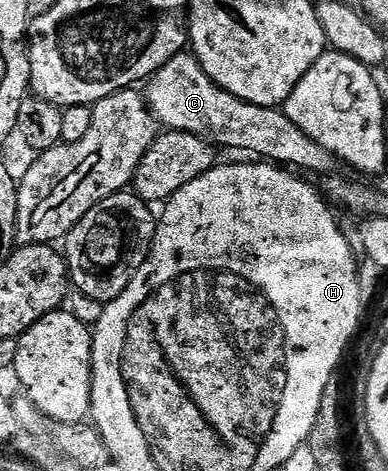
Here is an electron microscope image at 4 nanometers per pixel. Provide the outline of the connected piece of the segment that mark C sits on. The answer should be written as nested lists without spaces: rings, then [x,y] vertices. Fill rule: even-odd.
[[[182,51],[174,55],[149,78],[147,88],[149,109],[166,130],[190,133],[225,149],[242,149],[245,155],[282,167],[292,167],[306,174],[333,175],[338,172],[337,157],[331,155],[327,147],[319,147],[315,139],[303,135],[303,131],[287,119],[284,111],[277,107],[259,107],[231,95],[215,84],[207,71],[203,71],[192,52]]]

